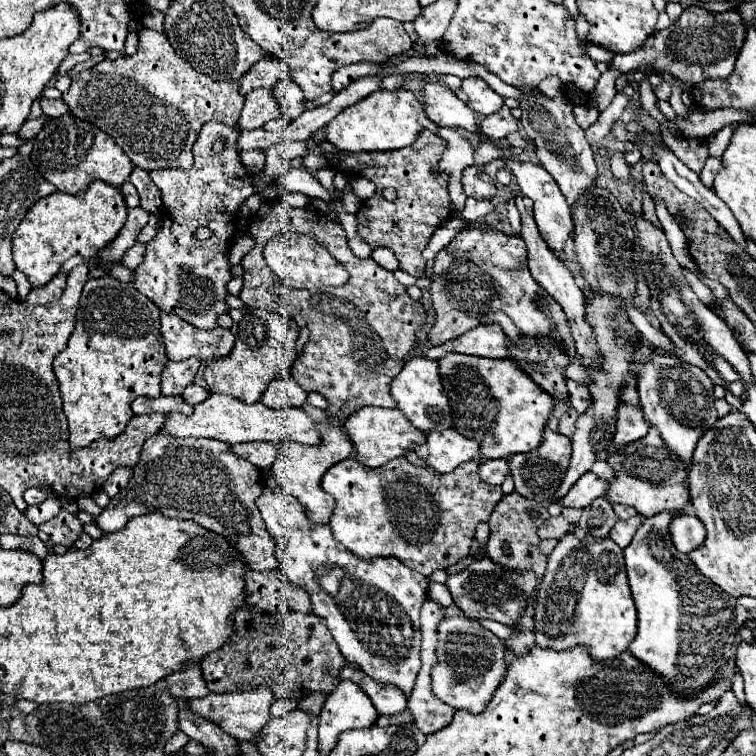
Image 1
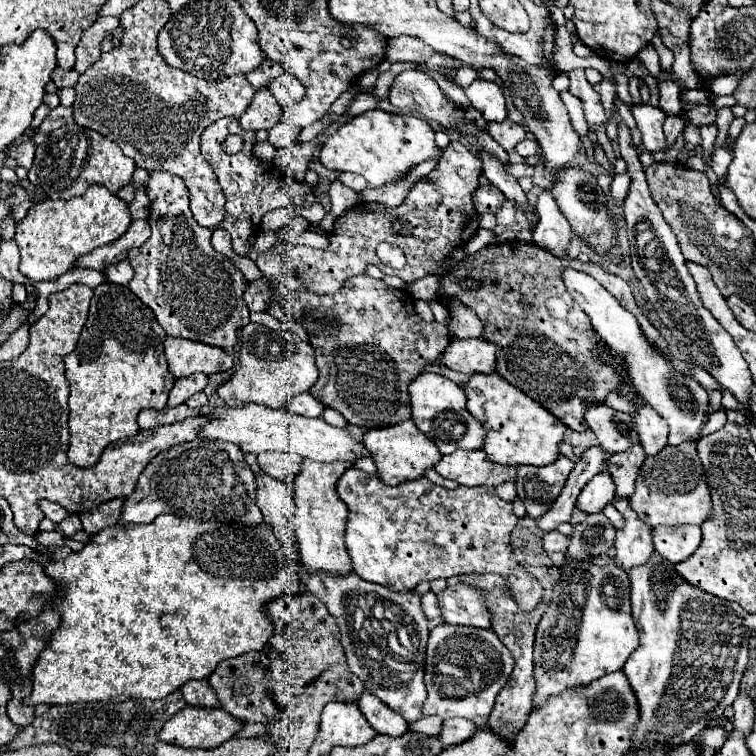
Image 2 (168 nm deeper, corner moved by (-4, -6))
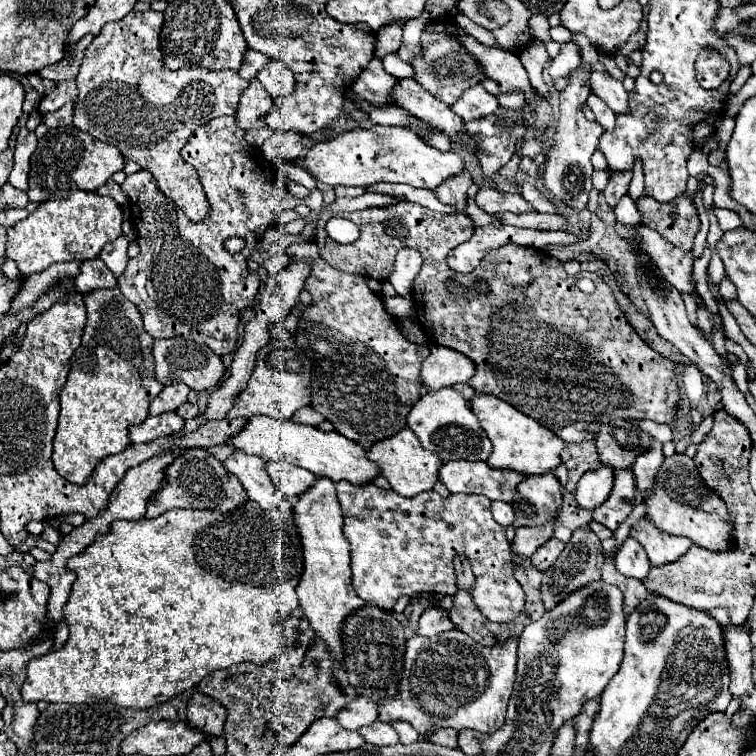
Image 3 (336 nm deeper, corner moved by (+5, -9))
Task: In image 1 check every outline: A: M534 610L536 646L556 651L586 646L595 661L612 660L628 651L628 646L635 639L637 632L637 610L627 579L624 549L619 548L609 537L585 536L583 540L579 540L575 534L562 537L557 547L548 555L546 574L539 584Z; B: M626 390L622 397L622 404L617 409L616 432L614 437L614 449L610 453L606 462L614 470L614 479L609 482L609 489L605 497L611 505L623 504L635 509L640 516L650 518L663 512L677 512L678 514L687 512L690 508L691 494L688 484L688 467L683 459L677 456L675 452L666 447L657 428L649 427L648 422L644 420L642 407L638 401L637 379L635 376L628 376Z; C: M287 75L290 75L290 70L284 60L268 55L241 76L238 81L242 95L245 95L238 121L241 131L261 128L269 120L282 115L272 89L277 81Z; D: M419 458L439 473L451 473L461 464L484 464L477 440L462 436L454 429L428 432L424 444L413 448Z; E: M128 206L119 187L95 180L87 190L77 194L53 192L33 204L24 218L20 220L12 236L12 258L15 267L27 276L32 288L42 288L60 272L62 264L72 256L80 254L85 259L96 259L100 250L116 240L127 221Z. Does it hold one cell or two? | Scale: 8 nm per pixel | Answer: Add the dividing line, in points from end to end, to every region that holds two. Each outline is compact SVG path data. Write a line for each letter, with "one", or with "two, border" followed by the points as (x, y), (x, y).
A: one
B: two, border (650, 427), (643, 437), (614, 449)
C: two, border (271, 89), (255, 88), (245, 95)
D: one
E: one

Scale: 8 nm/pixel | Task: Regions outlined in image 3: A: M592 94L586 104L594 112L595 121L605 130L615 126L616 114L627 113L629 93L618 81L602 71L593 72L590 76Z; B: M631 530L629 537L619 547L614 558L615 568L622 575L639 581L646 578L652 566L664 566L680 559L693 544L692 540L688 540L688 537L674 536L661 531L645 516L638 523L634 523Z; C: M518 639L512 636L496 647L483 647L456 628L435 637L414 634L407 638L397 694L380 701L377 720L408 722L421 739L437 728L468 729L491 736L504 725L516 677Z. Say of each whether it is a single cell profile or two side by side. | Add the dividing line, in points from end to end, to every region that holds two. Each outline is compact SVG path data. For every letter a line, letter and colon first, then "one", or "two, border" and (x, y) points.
A: two, border (592, 94), (601, 98), (615, 114)
B: two, border (629, 536), (643, 548), (647, 559), (653, 565)
C: one

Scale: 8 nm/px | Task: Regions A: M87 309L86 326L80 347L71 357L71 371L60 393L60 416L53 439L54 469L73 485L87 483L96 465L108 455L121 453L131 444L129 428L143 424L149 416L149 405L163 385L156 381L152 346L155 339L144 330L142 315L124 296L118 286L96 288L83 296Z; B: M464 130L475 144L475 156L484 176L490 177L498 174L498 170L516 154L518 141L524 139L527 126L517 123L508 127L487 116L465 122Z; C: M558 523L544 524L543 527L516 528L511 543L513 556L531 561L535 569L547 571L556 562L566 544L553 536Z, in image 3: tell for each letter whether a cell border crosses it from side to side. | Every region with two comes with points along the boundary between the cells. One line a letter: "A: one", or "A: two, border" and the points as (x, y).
A: one
B: one
C: two, border (552, 537), (534, 553), (531, 560)

